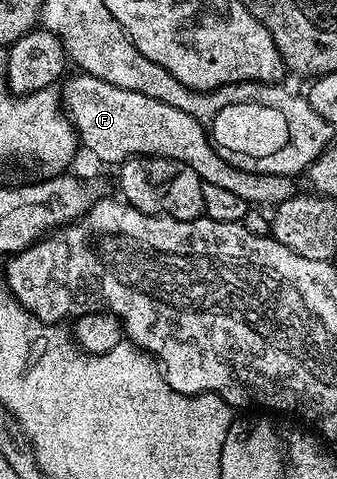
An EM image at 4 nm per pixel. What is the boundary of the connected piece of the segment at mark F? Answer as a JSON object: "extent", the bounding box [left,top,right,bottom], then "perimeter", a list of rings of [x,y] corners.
{"extent":[62,72,297,208],"perimeter":[[[83,72],[73,73],[73,78],[62,89],[62,109],[76,129],[79,145],[84,146],[96,158],[119,164],[127,158],[170,158],[194,168],[202,181],[218,184],[222,188],[242,196],[249,204],[274,208],[279,202],[297,193],[293,179],[287,174],[255,174],[234,168],[212,147],[208,131],[194,116],[182,112],[182,108],[170,108],[154,96],[146,96],[137,90],[118,88],[106,84]]]}

